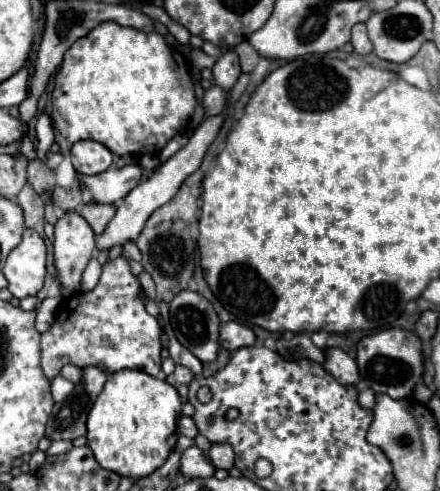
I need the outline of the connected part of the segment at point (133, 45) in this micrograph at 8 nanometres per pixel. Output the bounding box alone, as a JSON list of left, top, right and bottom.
[52,21,196,155]

